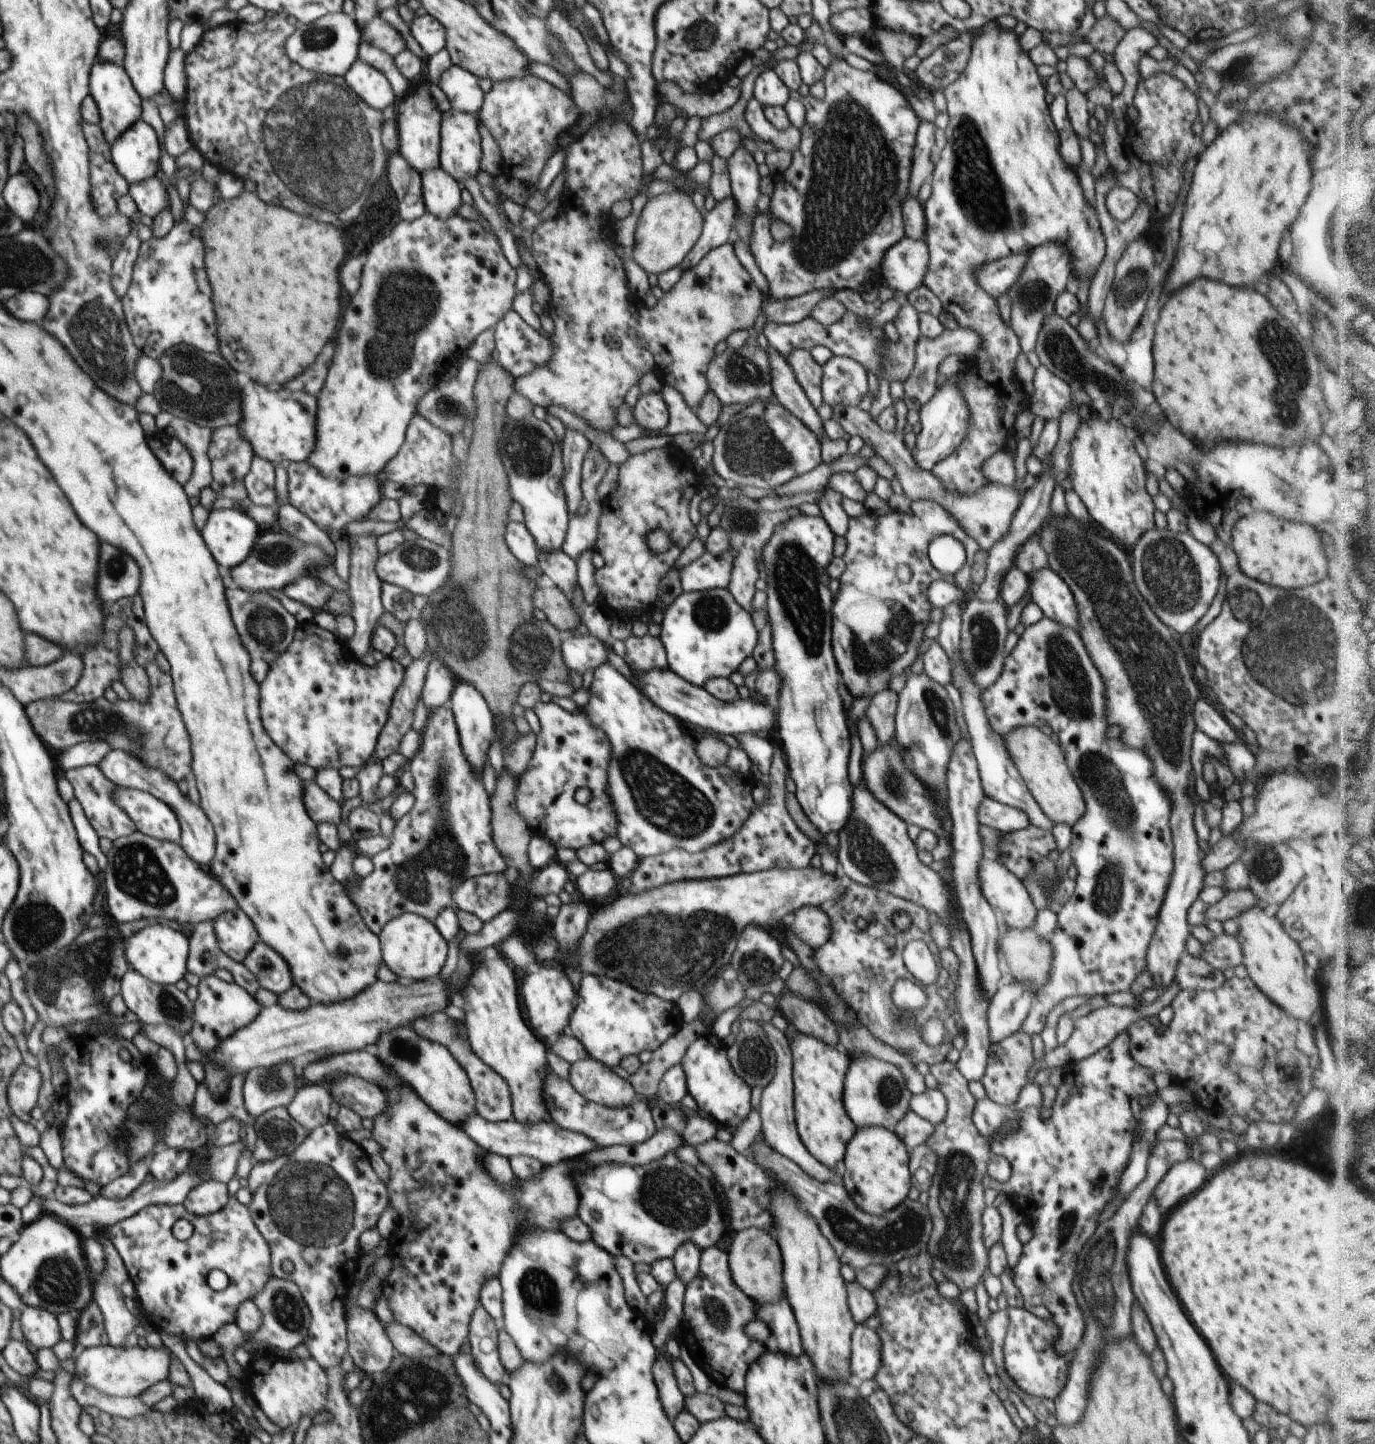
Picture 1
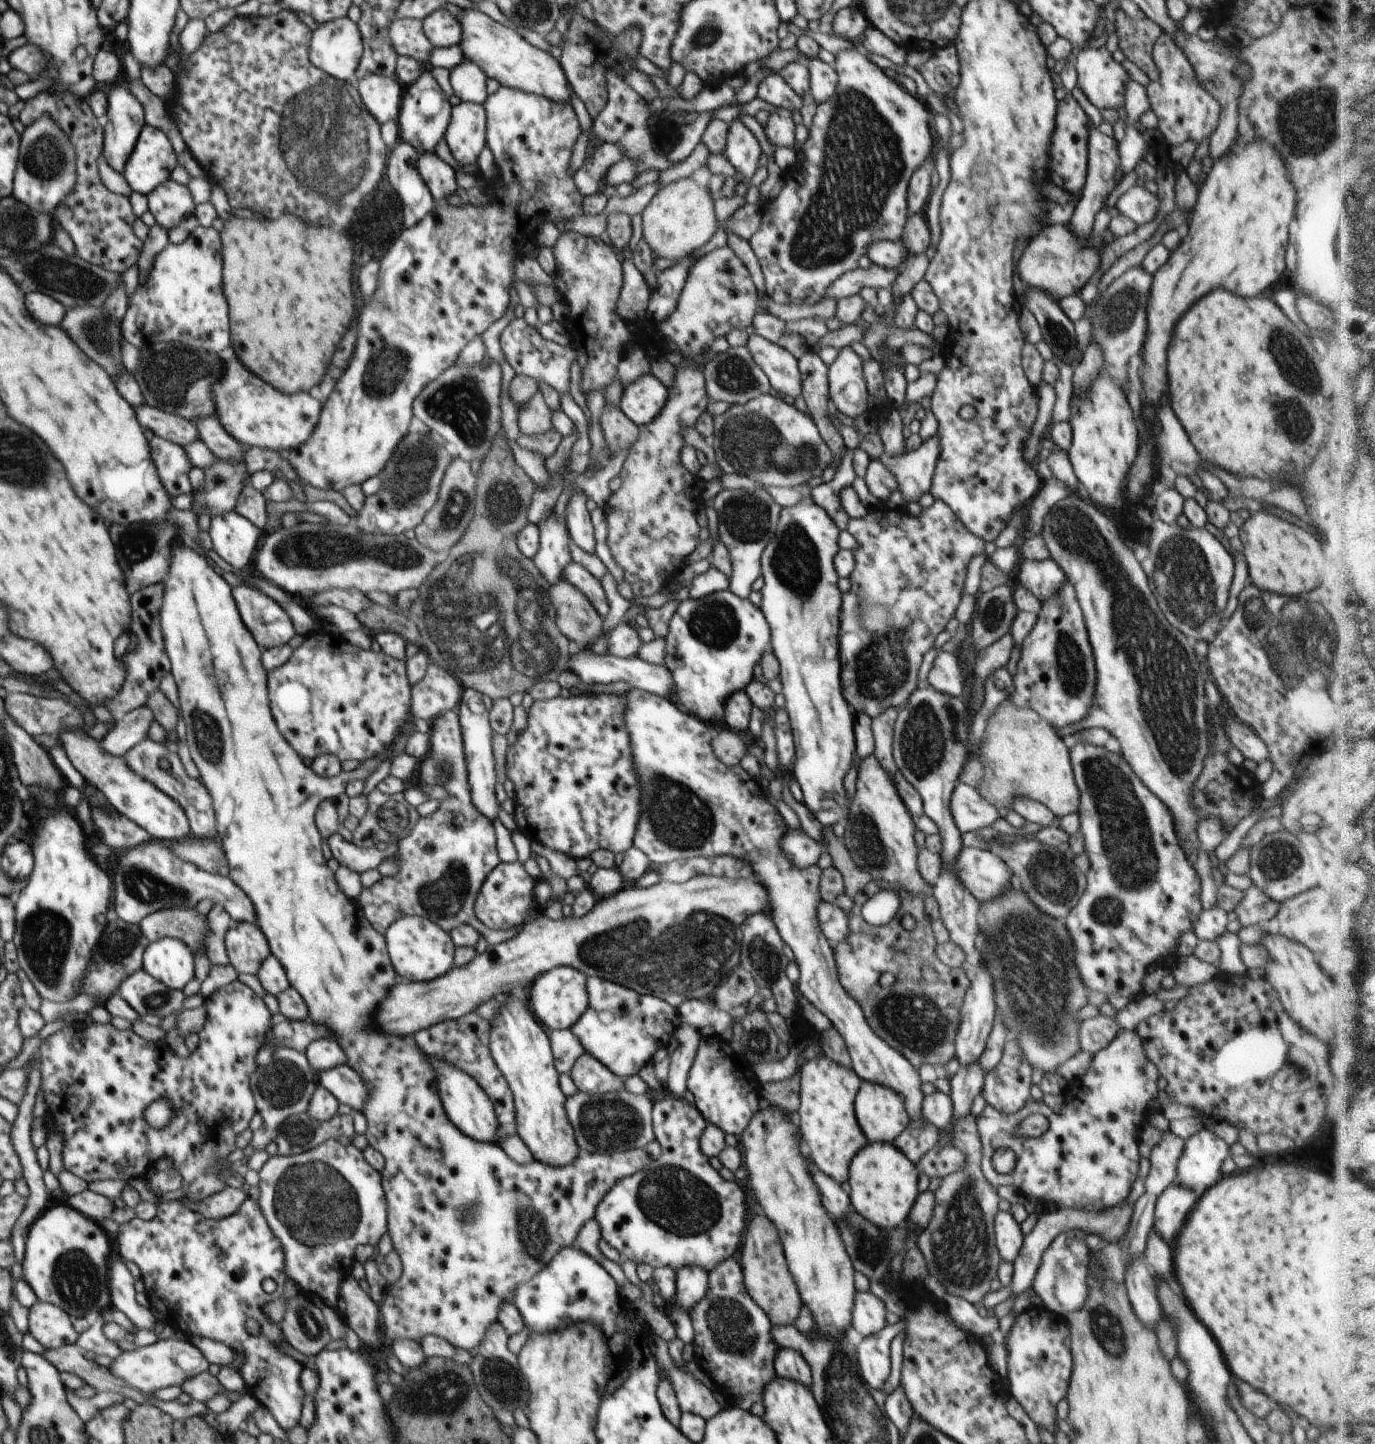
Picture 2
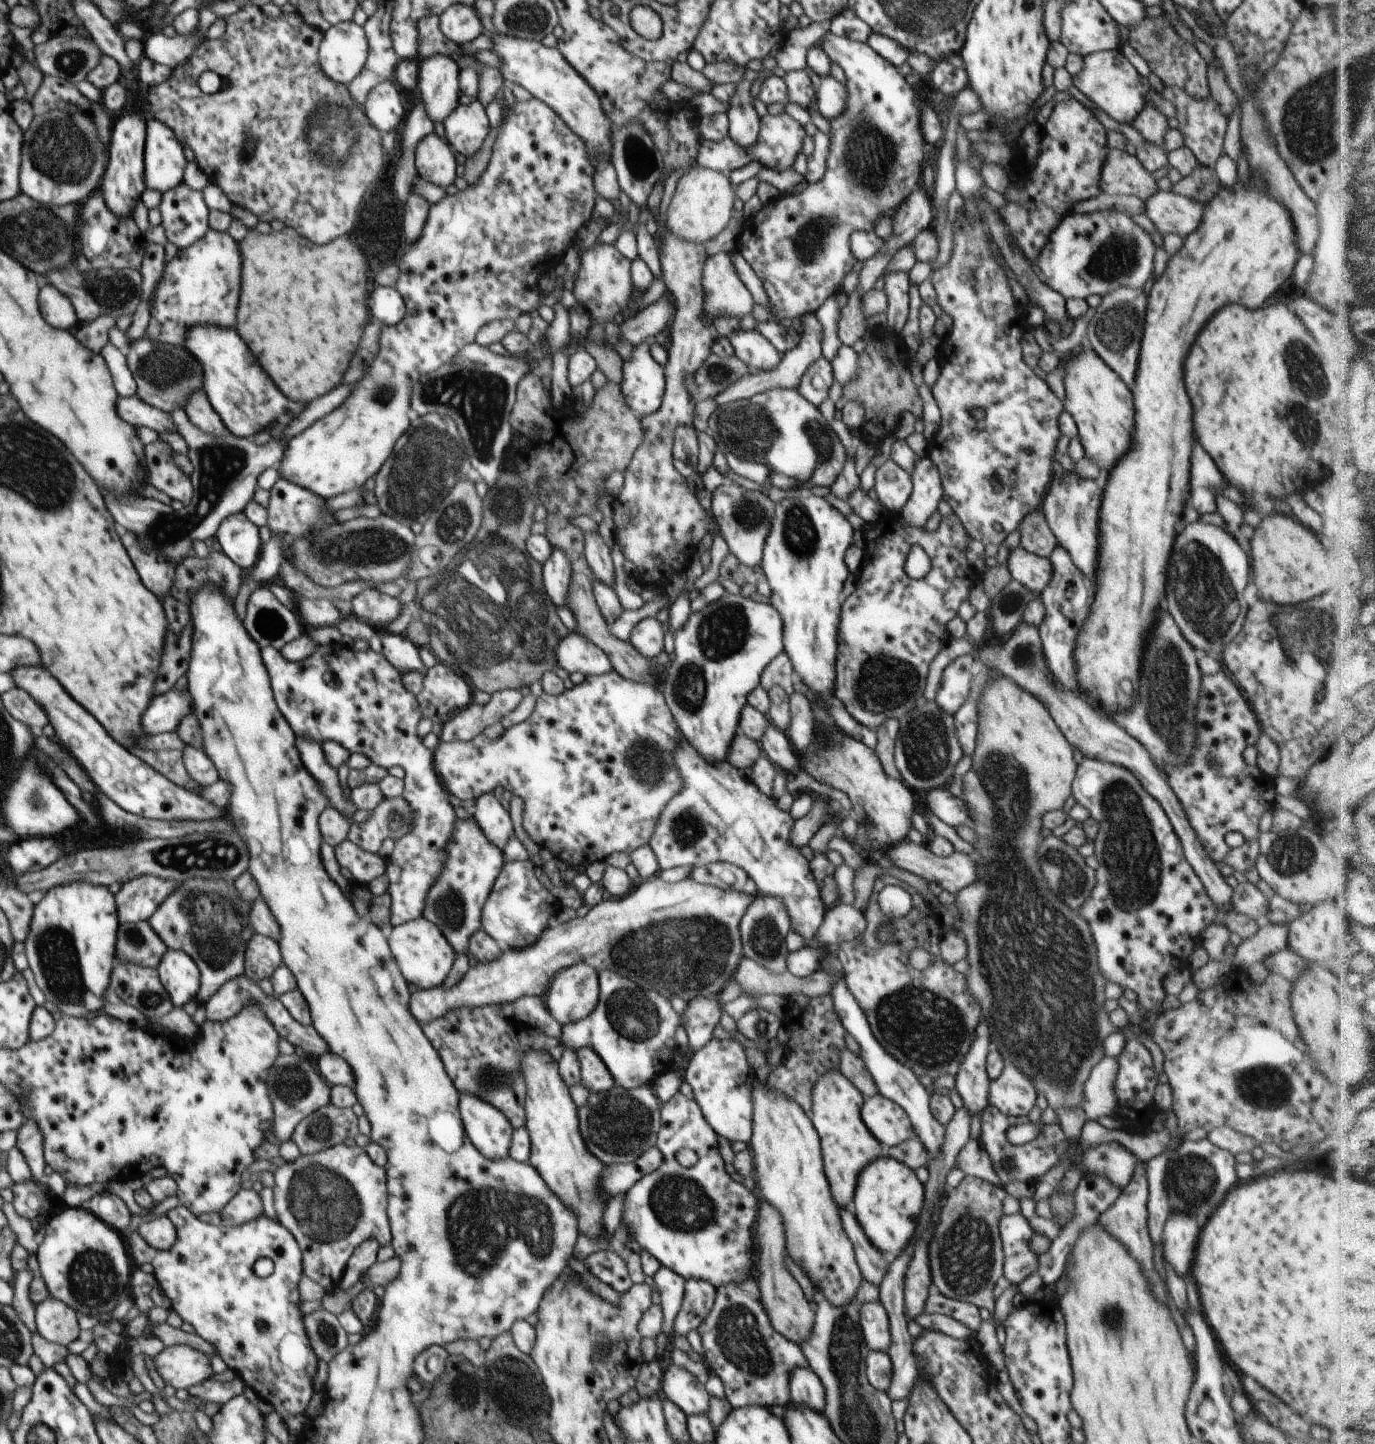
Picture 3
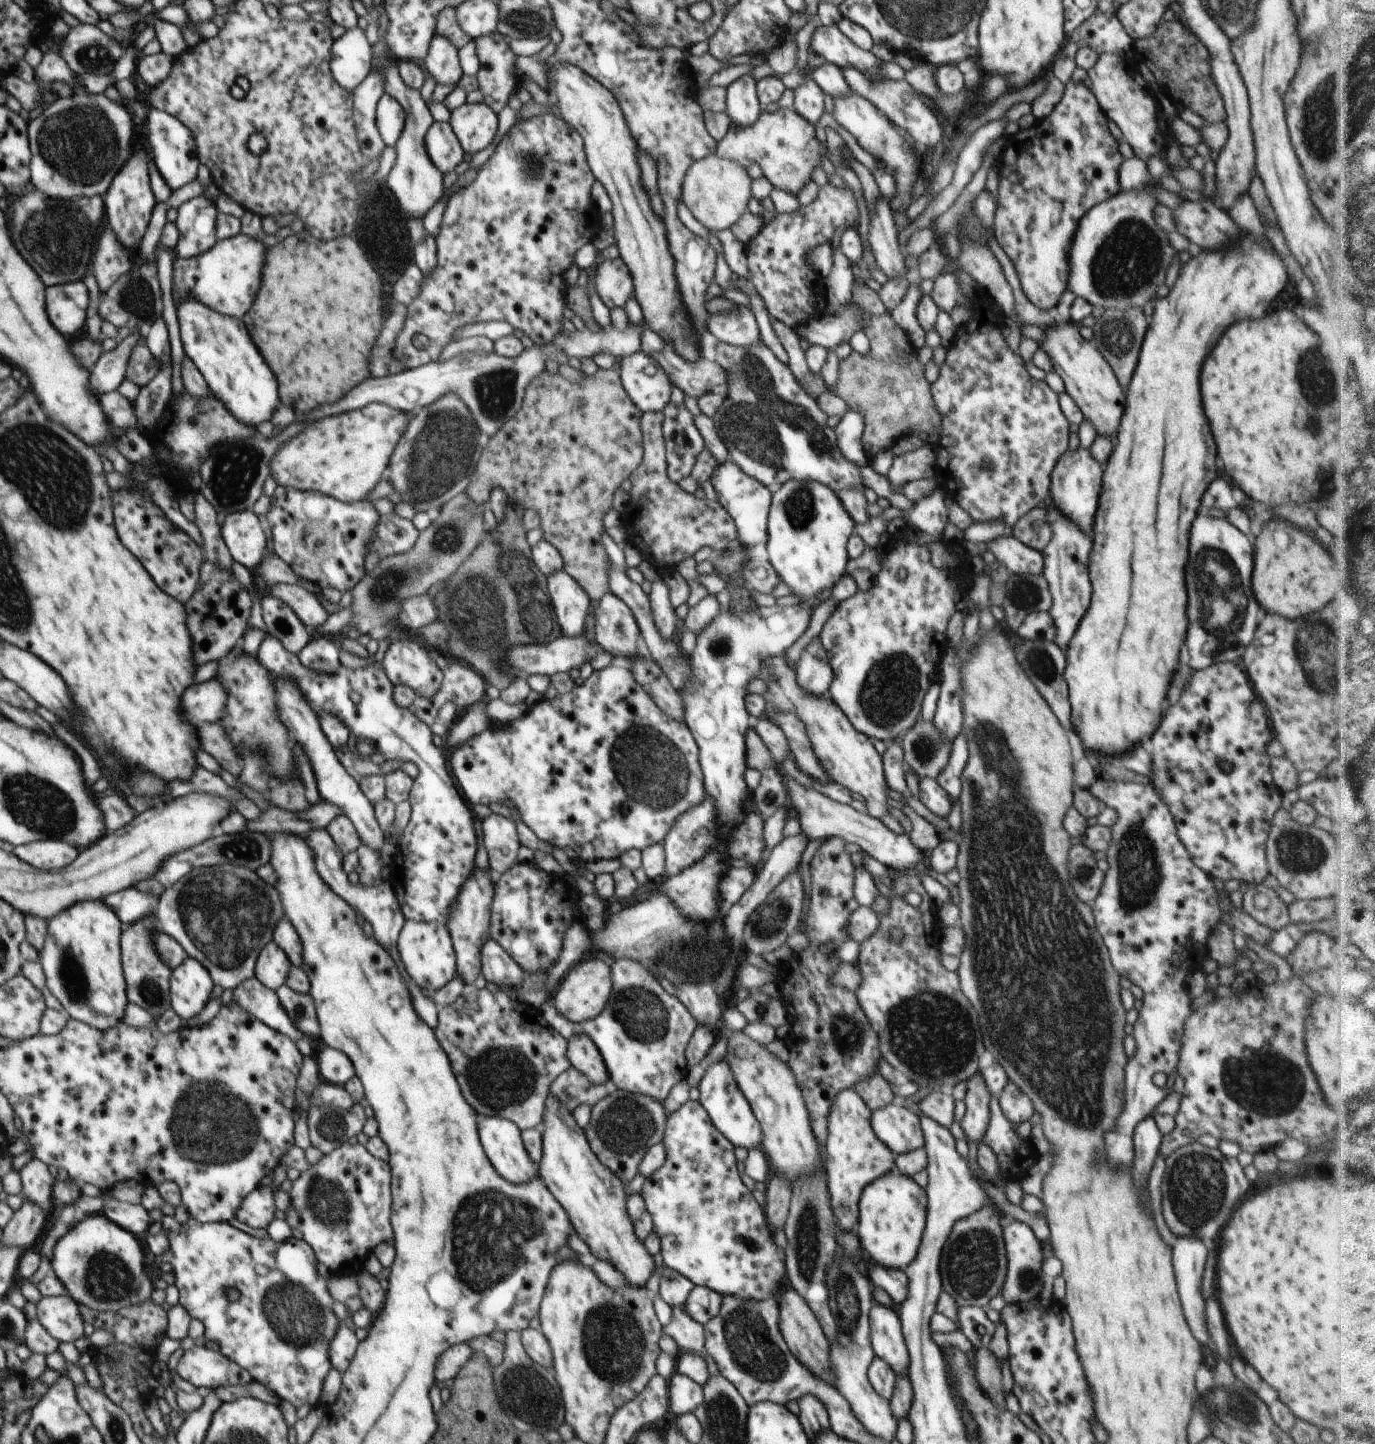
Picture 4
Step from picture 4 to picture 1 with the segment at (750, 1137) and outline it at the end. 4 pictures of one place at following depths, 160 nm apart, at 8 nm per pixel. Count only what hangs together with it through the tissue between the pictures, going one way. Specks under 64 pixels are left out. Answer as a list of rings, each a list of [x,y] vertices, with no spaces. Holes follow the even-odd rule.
[[[713,1034],[698,1036],[696,1041],[688,1046],[680,1066],[686,1076],[687,1091],[696,1101],[698,1111],[719,1126],[736,1128],[751,1112],[751,1088],[732,1070],[727,1048],[724,1042]]]

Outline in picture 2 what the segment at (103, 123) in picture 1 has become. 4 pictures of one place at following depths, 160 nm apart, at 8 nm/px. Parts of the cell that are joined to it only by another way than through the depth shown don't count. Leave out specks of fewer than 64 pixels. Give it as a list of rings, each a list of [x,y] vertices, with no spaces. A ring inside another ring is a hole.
[[[113,84],[107,95],[107,123],[103,127],[103,156],[110,168],[123,174],[125,164],[136,146],[146,112],[126,84]]]

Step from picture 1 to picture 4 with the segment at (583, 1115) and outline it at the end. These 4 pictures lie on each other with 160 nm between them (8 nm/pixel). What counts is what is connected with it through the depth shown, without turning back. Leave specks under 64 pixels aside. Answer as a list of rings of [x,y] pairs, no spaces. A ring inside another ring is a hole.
[[[612,1087],[612,1092],[591,1108],[590,1126],[585,1135],[598,1160],[626,1186],[639,1173],[641,1160],[648,1149],[663,1142],[667,1117],[663,1104],[652,1097]]]

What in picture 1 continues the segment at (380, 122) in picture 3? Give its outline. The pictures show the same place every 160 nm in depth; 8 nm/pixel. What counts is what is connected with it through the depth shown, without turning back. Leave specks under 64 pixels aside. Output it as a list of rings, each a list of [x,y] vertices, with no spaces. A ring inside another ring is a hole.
[[[359,59],[352,62],[344,80],[361,100],[375,110],[383,111],[397,103],[388,78],[368,62]]]

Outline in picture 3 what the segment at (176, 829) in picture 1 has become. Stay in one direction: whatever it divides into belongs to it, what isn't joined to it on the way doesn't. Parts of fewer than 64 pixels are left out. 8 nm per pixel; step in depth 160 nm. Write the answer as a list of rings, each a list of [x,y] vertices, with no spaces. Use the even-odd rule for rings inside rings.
[[[28,665],[12,668],[9,673],[16,686],[30,694],[44,709],[57,734],[57,741],[82,764],[82,768],[88,772],[100,792],[116,802],[120,808],[136,816],[156,820],[205,821],[222,816],[224,808],[216,808],[198,793],[175,785],[141,758],[126,752],[118,742],[114,742],[100,726],[100,722],[90,716],[78,702],[74,702],[48,670],[44,670],[42,666]]]

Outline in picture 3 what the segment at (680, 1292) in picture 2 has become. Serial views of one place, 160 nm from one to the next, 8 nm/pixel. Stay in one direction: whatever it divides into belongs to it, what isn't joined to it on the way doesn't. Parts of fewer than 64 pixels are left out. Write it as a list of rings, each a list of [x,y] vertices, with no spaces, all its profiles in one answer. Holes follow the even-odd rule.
[[[706,1281],[685,1282],[683,1301],[674,1321],[674,1334],[687,1335],[696,1331],[715,1303],[716,1287]]]

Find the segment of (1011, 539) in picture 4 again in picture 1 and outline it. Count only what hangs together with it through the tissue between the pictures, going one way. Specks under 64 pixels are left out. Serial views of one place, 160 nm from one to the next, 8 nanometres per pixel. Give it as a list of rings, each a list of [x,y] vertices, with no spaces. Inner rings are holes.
[[[1049,567],[1030,574],[1028,578],[1030,599],[1040,608],[1044,617],[1080,634],[1078,608],[1066,582]]]

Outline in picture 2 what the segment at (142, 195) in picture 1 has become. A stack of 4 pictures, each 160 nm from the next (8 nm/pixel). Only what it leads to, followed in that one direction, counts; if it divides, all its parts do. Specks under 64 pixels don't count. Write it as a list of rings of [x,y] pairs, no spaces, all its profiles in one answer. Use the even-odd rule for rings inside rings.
[[[168,179],[147,195],[149,210],[156,222],[167,231],[178,226],[184,218],[194,215],[196,203],[188,185]]]

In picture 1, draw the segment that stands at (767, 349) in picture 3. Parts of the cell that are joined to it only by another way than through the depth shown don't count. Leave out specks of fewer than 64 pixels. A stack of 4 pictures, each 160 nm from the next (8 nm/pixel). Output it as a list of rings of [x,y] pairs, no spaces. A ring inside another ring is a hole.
[[[772,349],[772,352],[768,353],[768,362],[772,372],[772,390],[779,404],[790,414],[794,414],[804,426],[808,426],[818,438],[818,442],[822,442],[822,438],[826,435],[823,422],[804,394],[804,390],[800,388],[800,384],[796,382],[794,372],[788,366],[784,355]]]

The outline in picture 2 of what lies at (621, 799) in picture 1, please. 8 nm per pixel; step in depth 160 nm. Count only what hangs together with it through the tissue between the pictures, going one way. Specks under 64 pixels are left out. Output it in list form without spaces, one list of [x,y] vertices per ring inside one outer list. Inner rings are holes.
[[[636,688],[625,692],[622,696],[625,700],[625,727],[629,730],[634,766],[641,782],[640,820],[633,838],[633,846],[639,848],[650,859],[653,867],[694,857],[712,858],[722,855],[747,862],[753,870],[754,878],[768,893],[768,910],[782,940],[794,952],[801,974],[796,983],[800,996],[805,996],[830,1019],[833,1028],[840,1033],[846,1043],[853,1071],[862,1081],[876,1083],[896,1091],[896,1094],[904,1099],[910,1120],[925,1120],[922,1103],[926,1095],[921,1089],[923,1083],[918,1075],[918,1069],[914,1068],[912,1063],[897,1050],[876,1036],[865,1019],[859,1002],[846,992],[839,980],[833,944],[825,938],[817,922],[817,908],[822,902],[819,882],[823,870],[817,864],[803,869],[798,868],[785,857],[780,848],[781,838],[787,832],[784,819],[778,809],[769,803],[762,786],[742,768],[742,765],[729,767],[716,758],[711,740],[718,728],[695,718],[694,714],[684,712],[674,701],[666,697]]]

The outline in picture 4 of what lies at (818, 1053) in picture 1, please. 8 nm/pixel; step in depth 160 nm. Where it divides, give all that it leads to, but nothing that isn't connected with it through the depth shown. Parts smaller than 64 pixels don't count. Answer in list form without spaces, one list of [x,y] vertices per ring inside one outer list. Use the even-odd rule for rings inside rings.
[[[854,1088],[837,1093],[829,1112],[824,1150],[827,1185],[837,1226],[844,1233],[851,1233],[859,1220],[859,1200],[865,1188],[896,1169],[895,1154],[876,1136],[870,1117],[869,1106]]]

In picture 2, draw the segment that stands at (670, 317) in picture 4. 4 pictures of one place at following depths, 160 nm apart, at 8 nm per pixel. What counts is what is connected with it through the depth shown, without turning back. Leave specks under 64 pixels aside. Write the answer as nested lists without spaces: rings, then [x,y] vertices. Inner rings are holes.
[[[475,7],[464,9],[464,14],[457,19],[462,27],[463,35],[459,45],[465,60],[478,64],[487,77],[496,79],[502,87],[532,93],[557,103],[570,104],[573,89],[567,82],[557,54],[534,47],[516,28],[494,21]]]

